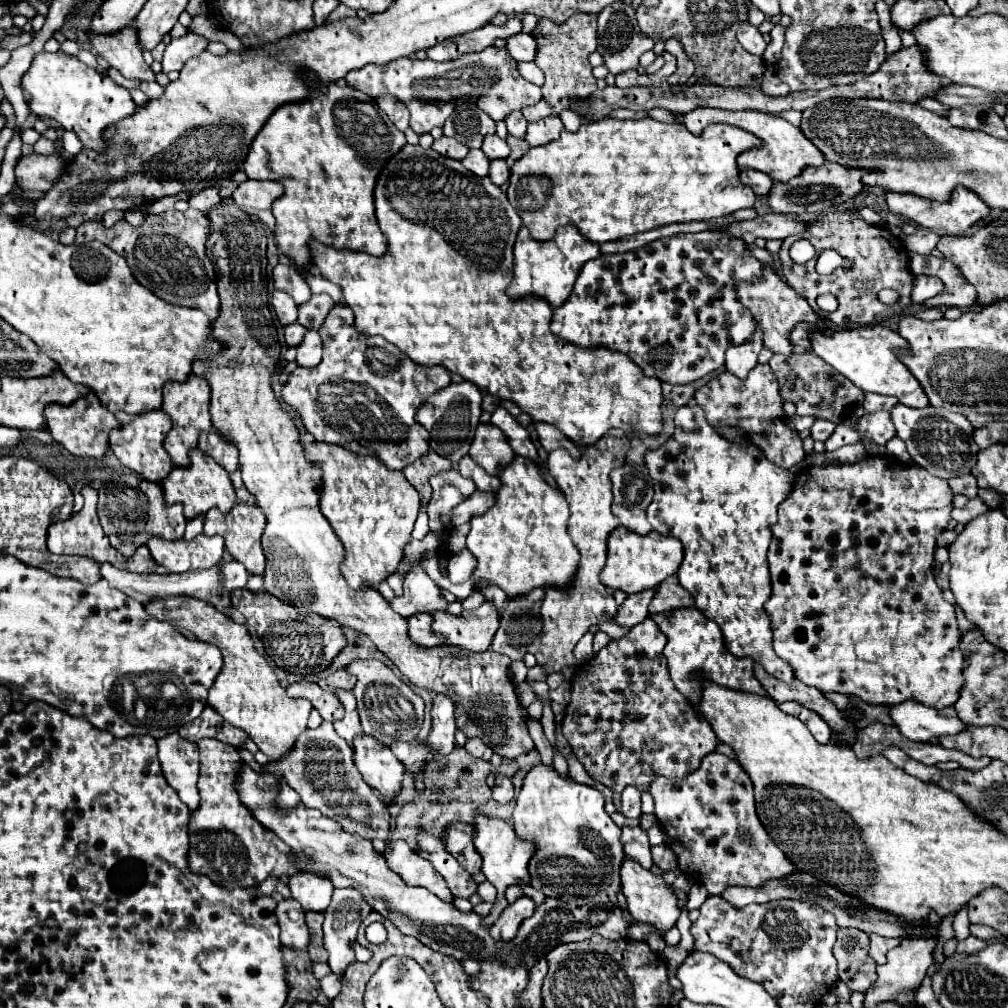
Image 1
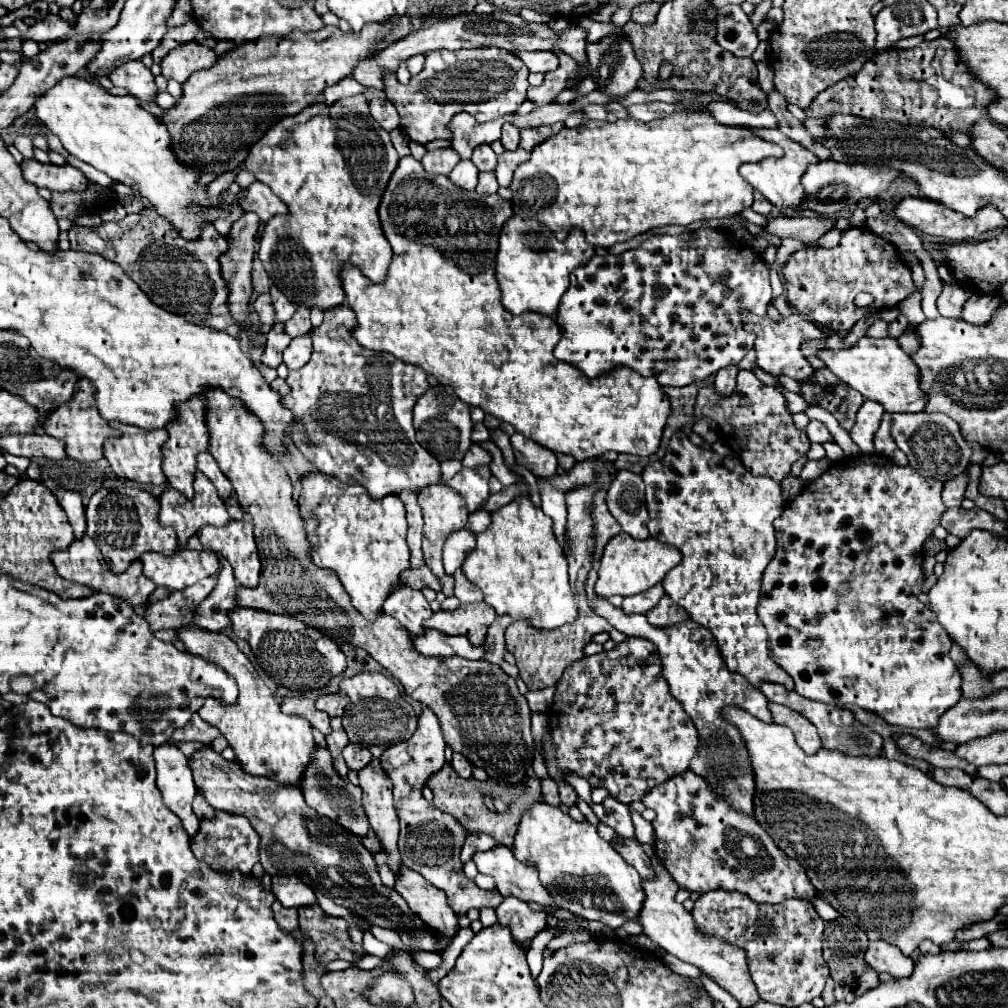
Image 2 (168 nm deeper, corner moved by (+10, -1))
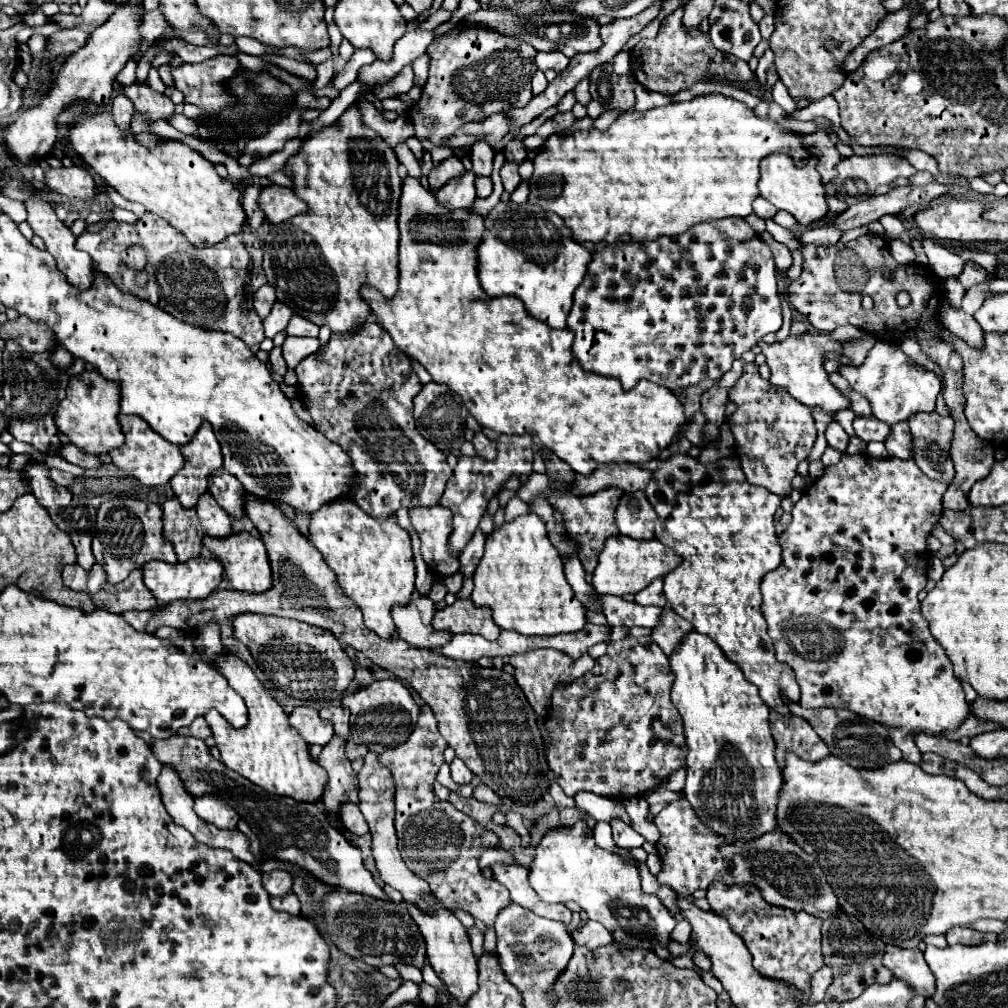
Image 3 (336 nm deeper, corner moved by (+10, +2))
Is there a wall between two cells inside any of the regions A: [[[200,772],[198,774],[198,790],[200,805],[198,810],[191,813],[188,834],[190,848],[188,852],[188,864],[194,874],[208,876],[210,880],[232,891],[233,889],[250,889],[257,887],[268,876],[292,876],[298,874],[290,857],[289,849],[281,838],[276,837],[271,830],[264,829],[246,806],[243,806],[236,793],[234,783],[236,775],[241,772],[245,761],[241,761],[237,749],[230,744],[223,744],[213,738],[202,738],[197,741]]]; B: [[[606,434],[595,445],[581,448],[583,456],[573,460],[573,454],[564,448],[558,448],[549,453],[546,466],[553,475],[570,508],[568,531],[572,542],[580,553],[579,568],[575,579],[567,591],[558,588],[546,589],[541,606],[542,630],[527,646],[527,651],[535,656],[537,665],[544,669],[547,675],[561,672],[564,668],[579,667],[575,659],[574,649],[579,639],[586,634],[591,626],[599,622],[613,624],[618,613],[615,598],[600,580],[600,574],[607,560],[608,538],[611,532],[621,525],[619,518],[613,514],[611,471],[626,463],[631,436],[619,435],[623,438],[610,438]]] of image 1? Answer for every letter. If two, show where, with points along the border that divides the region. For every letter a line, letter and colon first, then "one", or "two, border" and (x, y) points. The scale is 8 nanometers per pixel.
A: one
B: one

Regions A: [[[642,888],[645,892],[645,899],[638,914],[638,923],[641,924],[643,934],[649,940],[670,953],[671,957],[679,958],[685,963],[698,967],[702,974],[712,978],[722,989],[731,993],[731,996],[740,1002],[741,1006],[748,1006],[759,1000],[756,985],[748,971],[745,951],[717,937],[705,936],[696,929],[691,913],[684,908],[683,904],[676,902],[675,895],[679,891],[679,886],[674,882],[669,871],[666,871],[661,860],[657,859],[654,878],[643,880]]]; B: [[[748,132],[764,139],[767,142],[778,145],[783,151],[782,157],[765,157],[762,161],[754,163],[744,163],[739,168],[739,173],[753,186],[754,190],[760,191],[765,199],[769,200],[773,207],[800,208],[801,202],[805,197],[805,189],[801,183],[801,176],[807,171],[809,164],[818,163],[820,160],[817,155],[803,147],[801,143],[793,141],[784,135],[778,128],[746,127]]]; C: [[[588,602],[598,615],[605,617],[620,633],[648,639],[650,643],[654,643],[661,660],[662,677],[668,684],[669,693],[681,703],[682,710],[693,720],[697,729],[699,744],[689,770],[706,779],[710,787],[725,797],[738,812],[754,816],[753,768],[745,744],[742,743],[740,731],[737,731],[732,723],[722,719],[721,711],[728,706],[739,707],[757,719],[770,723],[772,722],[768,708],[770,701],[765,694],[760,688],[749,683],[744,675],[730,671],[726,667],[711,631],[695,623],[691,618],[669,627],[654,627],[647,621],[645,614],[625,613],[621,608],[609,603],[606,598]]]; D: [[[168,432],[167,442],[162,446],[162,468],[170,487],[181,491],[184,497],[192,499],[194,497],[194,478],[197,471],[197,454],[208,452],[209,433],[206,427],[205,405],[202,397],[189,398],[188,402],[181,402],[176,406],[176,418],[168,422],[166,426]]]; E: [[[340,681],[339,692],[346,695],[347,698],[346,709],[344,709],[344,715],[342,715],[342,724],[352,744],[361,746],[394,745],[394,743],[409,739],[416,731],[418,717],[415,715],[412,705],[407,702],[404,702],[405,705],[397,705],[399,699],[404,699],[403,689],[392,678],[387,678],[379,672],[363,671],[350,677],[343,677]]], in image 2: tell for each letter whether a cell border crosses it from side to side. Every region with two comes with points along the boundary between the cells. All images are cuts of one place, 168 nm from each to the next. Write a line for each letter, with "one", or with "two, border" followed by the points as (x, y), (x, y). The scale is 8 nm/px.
A: one
B: one
C: one
D: one
E: one

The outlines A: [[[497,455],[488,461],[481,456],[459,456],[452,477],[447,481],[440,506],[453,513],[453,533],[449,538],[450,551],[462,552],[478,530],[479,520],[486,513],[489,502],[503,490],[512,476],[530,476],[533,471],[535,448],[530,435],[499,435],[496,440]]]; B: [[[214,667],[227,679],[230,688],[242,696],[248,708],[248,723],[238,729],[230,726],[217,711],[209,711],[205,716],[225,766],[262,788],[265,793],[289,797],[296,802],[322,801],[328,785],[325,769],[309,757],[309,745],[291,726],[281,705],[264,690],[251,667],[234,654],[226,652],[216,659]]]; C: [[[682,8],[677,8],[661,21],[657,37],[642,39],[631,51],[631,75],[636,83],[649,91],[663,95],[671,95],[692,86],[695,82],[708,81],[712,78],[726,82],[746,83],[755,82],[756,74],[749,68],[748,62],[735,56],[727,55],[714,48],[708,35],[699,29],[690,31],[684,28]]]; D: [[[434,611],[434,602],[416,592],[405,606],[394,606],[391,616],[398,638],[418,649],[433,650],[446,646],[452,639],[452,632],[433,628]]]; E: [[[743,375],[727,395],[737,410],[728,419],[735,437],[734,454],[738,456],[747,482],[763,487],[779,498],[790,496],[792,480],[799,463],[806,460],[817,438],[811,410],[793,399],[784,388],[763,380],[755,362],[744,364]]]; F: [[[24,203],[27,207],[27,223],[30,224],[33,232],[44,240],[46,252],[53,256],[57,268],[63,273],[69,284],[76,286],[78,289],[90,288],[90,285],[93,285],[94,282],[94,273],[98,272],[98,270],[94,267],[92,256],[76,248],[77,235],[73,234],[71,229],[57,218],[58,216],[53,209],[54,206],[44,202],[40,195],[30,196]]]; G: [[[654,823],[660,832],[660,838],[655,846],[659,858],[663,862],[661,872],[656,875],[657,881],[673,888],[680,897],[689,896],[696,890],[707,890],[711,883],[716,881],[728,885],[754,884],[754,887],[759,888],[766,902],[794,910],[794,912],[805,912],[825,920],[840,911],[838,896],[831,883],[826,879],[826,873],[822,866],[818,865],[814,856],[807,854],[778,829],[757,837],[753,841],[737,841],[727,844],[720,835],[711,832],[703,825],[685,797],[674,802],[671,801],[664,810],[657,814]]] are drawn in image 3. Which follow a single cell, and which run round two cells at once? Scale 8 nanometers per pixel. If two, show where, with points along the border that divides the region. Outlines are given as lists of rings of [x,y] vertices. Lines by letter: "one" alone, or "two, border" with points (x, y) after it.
A: one
B: one
C: one
D: one
E: one
F: one
G: one

